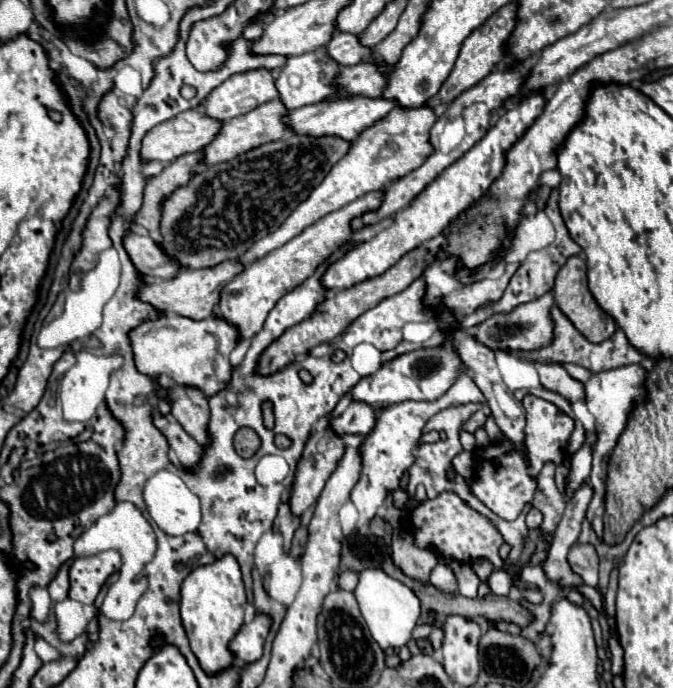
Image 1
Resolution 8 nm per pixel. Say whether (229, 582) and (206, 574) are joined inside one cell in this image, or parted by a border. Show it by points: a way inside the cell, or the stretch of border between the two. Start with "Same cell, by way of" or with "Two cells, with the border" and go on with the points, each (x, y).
Same cell, by way of (217, 586)

